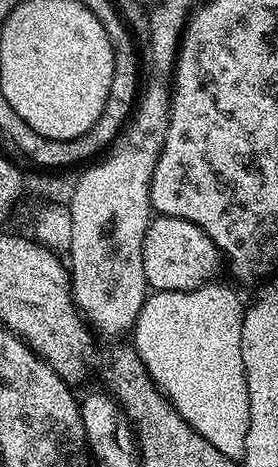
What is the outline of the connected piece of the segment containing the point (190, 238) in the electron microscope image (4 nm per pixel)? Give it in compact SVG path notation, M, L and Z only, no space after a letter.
M154 216L143 239L143 275L150 290L191 291L208 285L223 273L223 255L195 223L187 219Z

